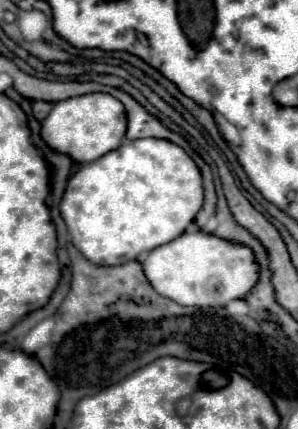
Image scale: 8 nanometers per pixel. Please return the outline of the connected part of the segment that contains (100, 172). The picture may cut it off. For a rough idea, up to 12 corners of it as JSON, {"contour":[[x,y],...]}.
{"contour":[[124,140],[60,214],[100,266],[168,244],[204,204],[178,144]]}

